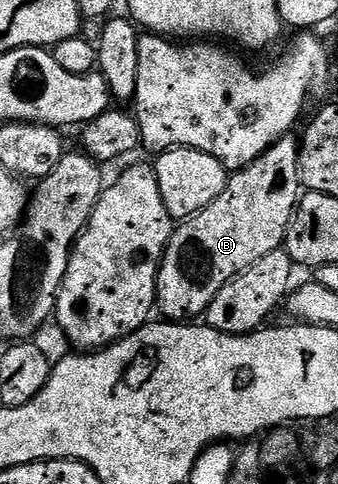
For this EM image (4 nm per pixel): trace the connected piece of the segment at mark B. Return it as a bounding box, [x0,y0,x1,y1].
[156,134,303,321]

